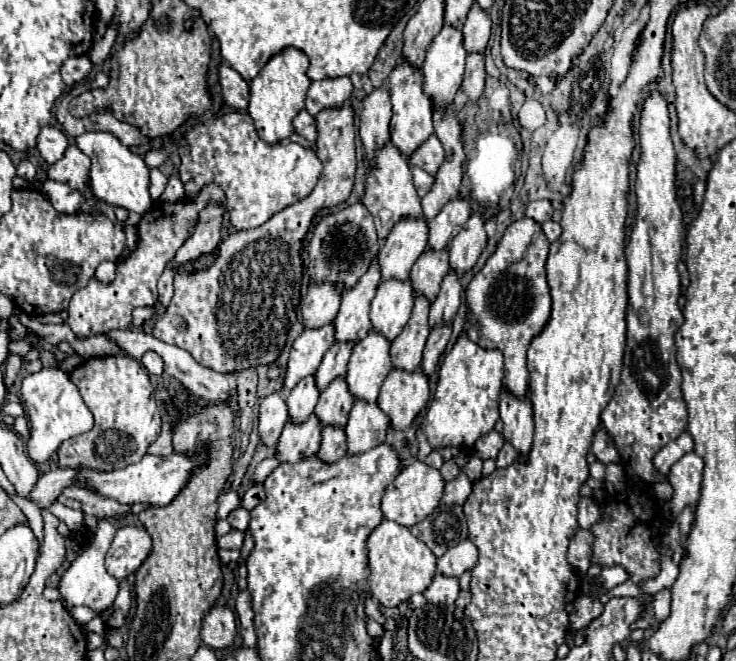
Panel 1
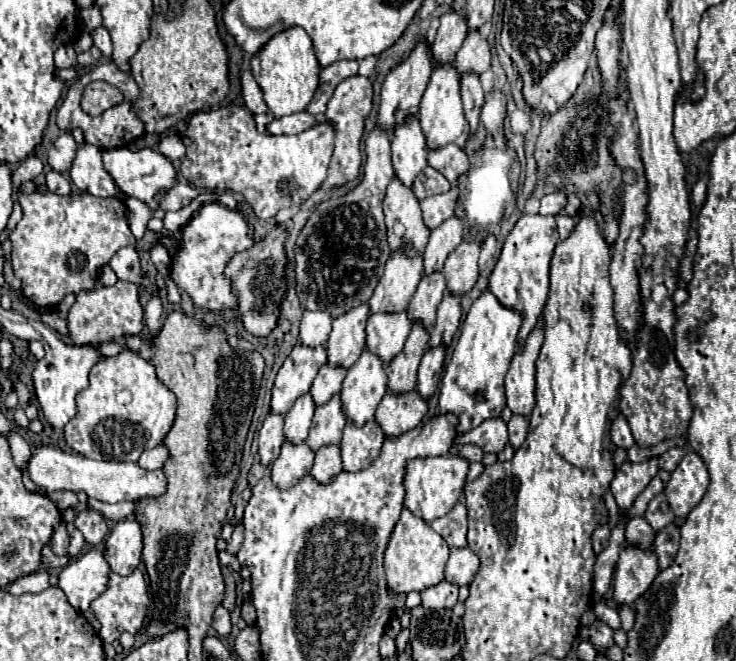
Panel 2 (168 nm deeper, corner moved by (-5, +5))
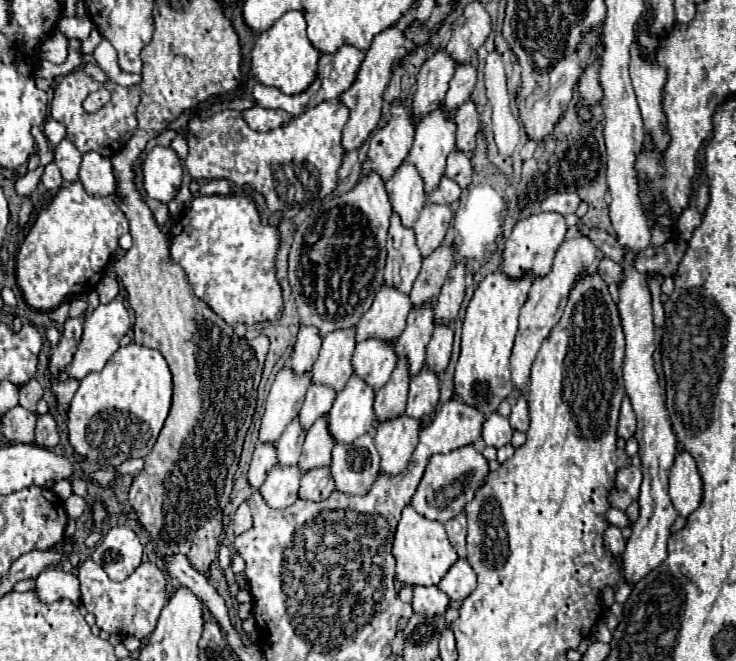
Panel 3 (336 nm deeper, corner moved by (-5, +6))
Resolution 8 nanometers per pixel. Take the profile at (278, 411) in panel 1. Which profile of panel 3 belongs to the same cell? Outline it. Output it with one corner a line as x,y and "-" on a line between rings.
259,443
255,447
249,471
247,471
247,483
253,489
259,489
267,477
267,473
277,465
277,453
275,447
269,443

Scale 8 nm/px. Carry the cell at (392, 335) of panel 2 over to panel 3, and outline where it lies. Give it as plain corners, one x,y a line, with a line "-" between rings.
367,339
363,343
357,343
351,365
353,373
363,377
363,381
367,381
371,389
375,391
381,389
389,381
397,365
393,343
383,343
377,339

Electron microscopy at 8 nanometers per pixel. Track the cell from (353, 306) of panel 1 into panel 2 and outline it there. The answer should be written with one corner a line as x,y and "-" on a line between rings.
369,304
351,308
347,314
341,314
333,320
333,330
327,340
329,364
351,366
359,354
365,350
365,322
369,318

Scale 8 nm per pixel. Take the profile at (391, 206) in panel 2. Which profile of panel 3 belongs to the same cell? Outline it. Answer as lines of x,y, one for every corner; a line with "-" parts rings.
399,215
391,217
389,239
387,239
387,263
385,263
385,285
411,293
413,281
421,269
421,253
415,245
413,229
401,225

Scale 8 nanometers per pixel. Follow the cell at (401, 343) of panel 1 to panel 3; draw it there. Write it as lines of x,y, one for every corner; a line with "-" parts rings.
399,359
395,371
391,373
389,383
375,393
375,423
403,415
407,403
407,391
409,391
407,361

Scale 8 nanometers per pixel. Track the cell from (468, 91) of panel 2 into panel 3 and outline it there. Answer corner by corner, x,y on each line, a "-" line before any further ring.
465,101
457,113
455,113
455,125
457,125
457,151
471,153
475,151
475,139
479,133
479,119
473,101

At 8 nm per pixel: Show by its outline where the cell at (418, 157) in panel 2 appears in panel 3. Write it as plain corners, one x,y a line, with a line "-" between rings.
403,161
395,175
385,183
387,195
391,197
393,213
397,213
403,221
403,227
413,227
419,219
419,213
425,205
423,181
409,161

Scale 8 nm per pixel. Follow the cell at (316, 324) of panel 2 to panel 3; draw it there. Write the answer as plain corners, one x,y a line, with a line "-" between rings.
301,325
293,347
293,355
289,359
289,367
295,375
303,375
313,369
313,363
317,361
319,355
319,345
321,345
319,331
315,327

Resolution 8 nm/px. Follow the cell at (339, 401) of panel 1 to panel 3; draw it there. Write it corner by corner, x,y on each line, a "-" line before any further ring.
321,417
309,431
303,443
303,455
299,459
299,473
305,475
311,469
331,463
331,449
335,441
327,431
327,417

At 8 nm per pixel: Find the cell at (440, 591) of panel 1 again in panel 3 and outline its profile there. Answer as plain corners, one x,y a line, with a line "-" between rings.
415,587
413,589
413,611
425,617
443,615
449,607
449,597
437,587

